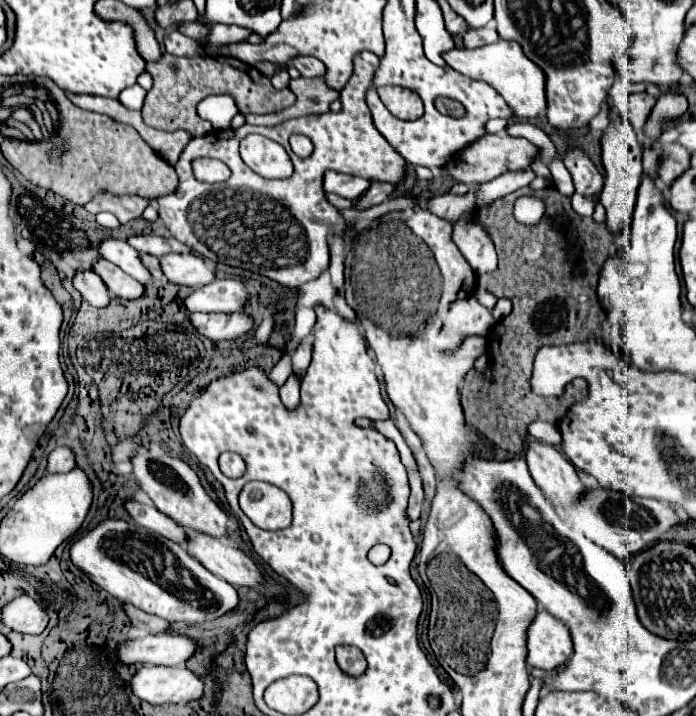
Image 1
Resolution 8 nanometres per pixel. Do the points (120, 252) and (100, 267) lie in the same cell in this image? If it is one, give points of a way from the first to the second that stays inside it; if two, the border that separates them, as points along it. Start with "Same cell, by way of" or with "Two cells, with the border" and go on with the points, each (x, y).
Two cells, with the border (102, 259), (113, 262), (123, 272), (130, 274), (137, 282), (146, 286)

